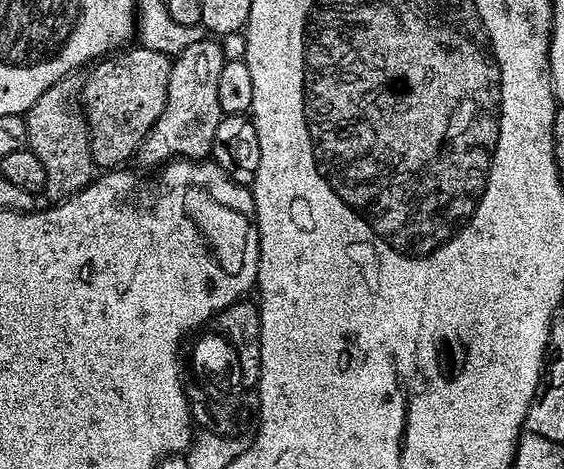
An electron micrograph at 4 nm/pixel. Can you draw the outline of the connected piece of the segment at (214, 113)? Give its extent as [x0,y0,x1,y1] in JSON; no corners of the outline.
[137,40,225,167]

